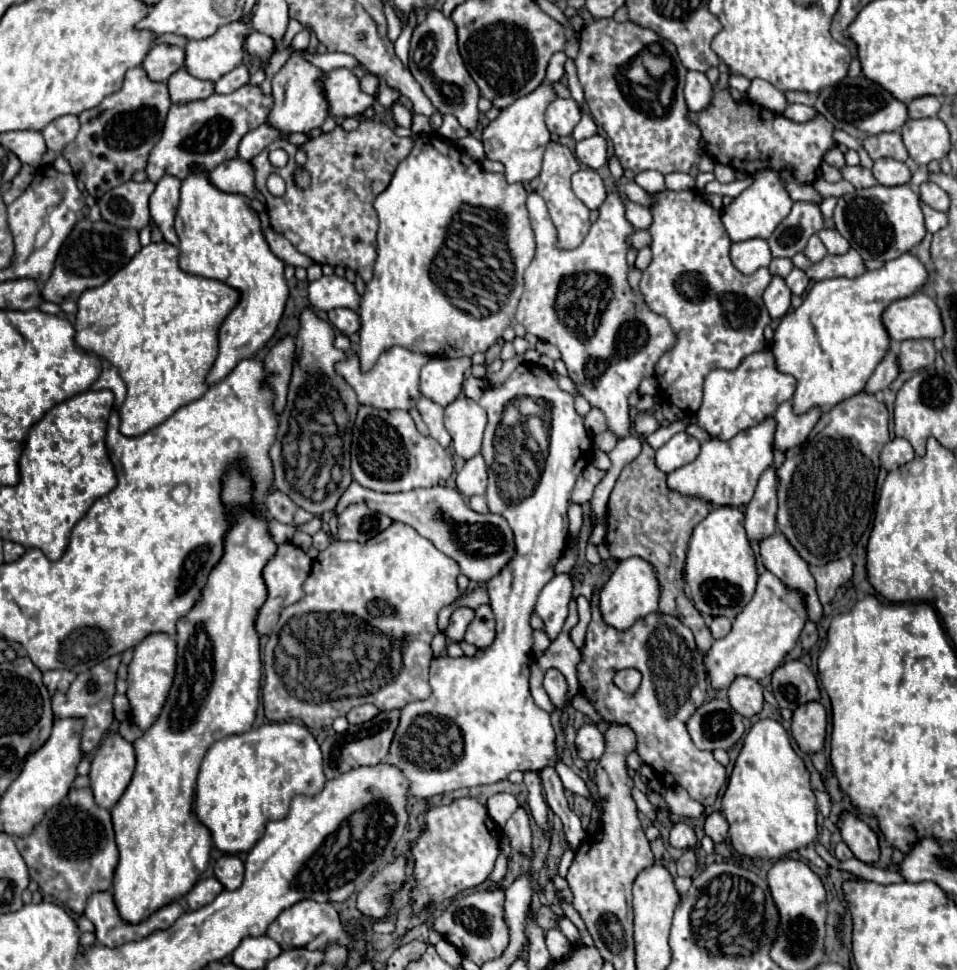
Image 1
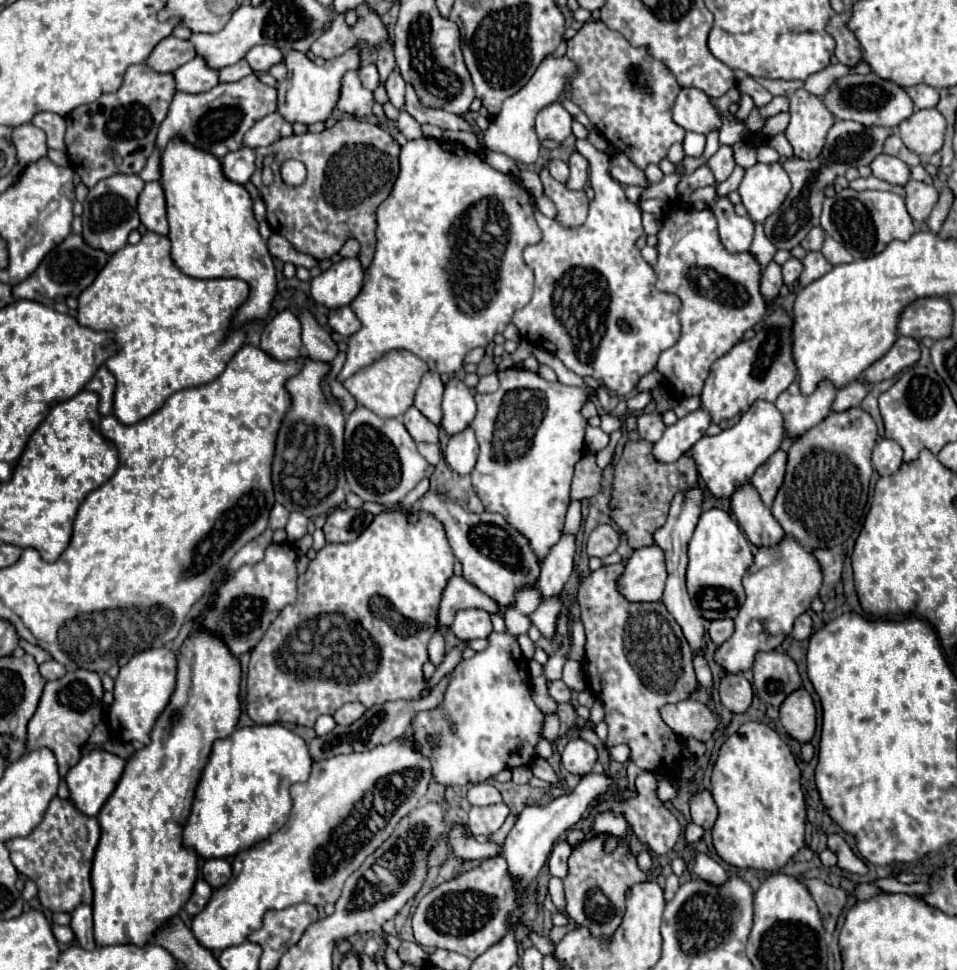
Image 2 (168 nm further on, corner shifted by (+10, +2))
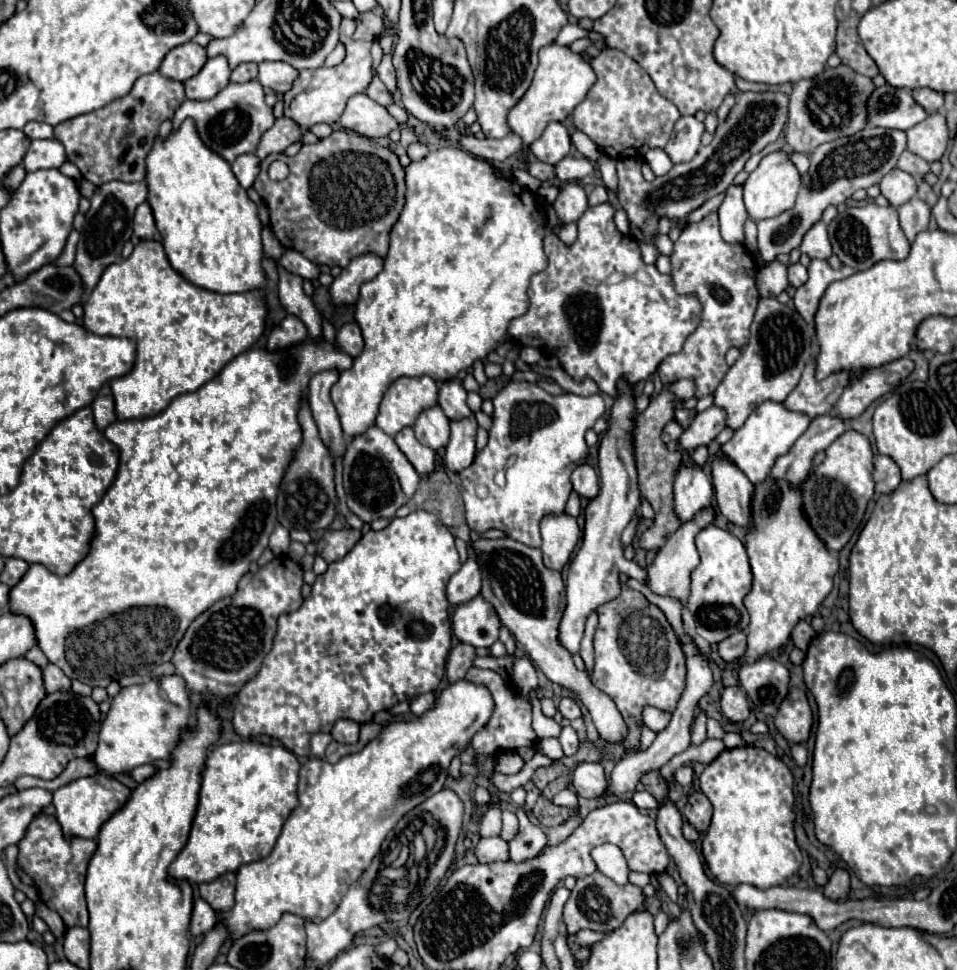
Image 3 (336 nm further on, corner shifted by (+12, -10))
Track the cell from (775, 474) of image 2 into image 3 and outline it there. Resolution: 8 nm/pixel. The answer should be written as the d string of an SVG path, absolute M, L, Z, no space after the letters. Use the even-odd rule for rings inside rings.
M834 414L816 416L806 428L806 432L794 442L790 452L774 462L770 478L786 480L788 486L794 488L800 480L804 480L804 476L808 476L814 454L828 448L828 444L832 444L844 430L846 422L842 418Z

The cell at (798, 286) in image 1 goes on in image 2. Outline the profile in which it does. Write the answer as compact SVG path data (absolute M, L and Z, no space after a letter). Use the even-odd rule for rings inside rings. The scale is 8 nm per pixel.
M790 258L784 266L782 266L782 274L784 274L784 284L786 286L794 286L796 280L802 274L802 262L796 258Z

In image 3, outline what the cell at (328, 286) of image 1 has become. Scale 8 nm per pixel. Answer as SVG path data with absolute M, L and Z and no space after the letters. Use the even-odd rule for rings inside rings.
M358 256L334 278L330 286L332 304L354 304L360 294L360 286L372 280L382 268L382 258L378 256Z

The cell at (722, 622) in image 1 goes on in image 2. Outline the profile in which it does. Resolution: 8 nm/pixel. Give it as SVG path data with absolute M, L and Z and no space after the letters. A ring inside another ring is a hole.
M724 618L724 620L714 620L708 628L708 634L712 638L712 642L716 646L724 644L732 634L734 634L734 622L730 618Z

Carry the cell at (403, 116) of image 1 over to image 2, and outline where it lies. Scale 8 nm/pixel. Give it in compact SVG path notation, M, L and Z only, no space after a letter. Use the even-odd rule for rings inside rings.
M400 112L400 118L398 118L398 130L408 138L408 140L416 140L416 138L422 138L422 126L408 114L408 112Z

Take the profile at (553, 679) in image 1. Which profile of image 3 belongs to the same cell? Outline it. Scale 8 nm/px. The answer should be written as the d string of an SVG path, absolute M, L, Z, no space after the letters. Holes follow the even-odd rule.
M562 698L560 704L558 704L558 712L560 712L566 720L574 720L574 718L580 718L580 716L582 716L578 704L576 704L572 698Z

